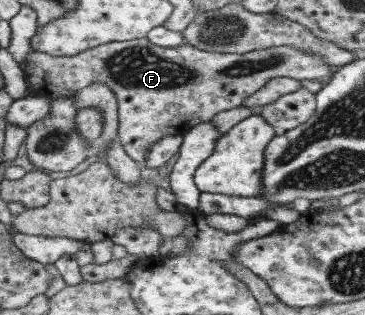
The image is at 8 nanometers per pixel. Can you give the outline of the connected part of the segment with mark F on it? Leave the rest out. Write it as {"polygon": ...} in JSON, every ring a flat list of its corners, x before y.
{"polygon":[[145,37,106,43,71,57,57,57,33,50,26,59,25,81,28,94,45,95,52,99,76,95,92,83,104,83,110,87,118,99,119,140,135,161,145,162,149,148,160,139,168,135,185,135,192,127,211,121,222,111,241,106,246,98,257,94,272,79,318,79,323,85,333,77,331,66,313,51,302,51,302,48,287,45,239,54,207,51,187,43,179,47,161,47]]}

